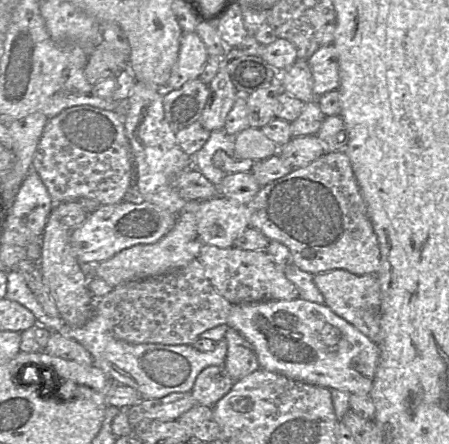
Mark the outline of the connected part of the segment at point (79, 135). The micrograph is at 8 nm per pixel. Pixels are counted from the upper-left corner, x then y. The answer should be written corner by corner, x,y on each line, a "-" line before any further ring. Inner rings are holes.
87,104
63,110
47,121
32,170
46,186
53,206
81,198
94,199
100,205
122,202
134,184
134,160
122,115

